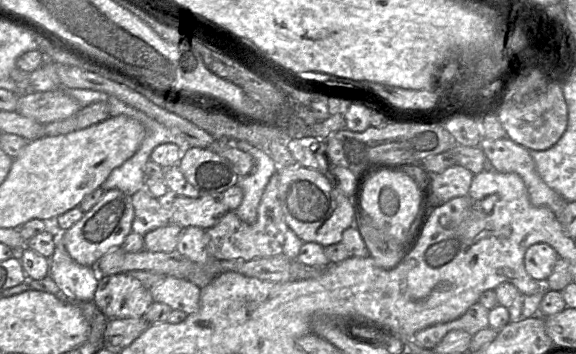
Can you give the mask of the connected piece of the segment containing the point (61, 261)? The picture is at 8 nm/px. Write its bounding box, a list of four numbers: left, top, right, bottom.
[49,221,99,301]

